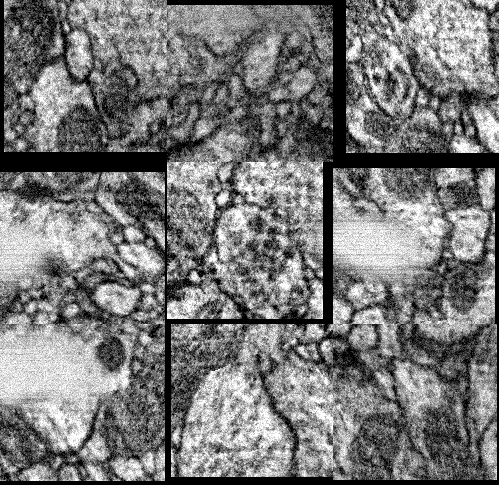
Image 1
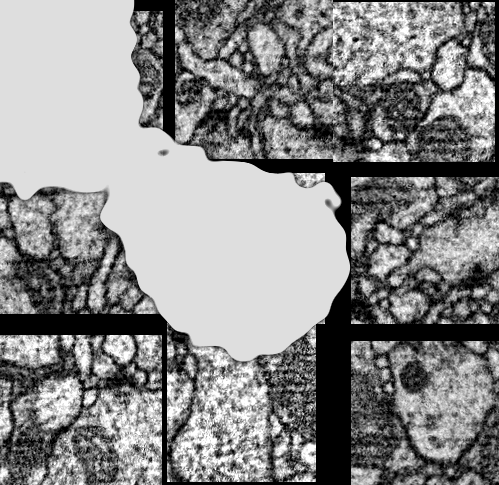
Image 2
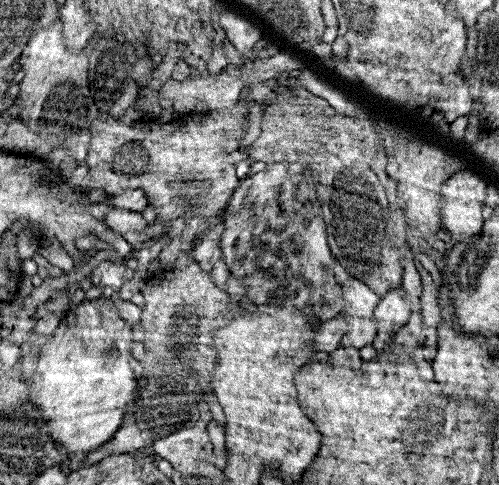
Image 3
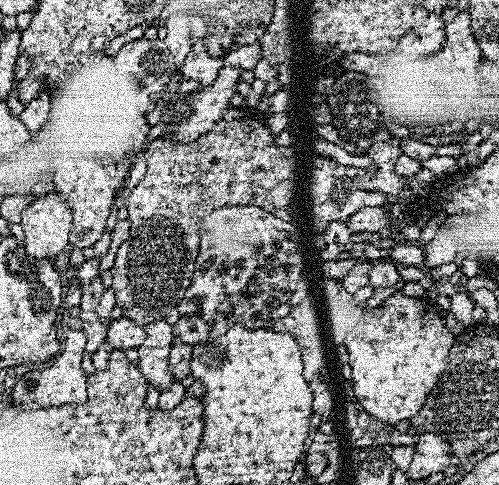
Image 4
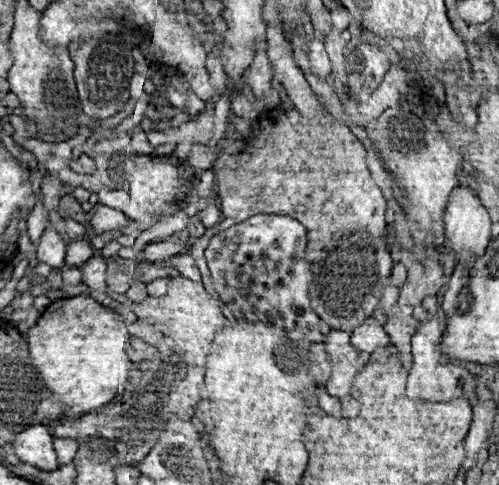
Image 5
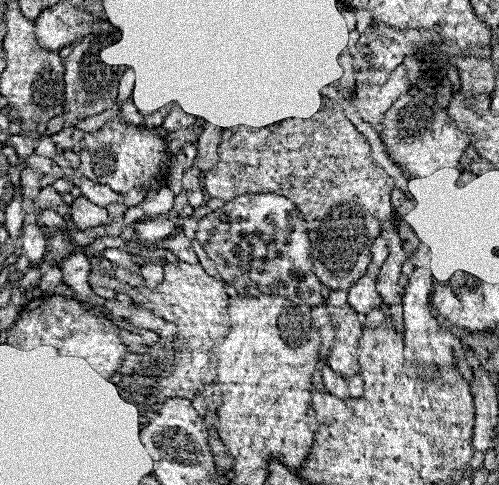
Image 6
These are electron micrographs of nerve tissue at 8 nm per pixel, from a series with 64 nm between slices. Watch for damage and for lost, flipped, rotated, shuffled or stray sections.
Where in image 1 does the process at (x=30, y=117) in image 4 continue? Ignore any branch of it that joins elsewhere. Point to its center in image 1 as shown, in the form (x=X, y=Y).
(x=488, y=134)

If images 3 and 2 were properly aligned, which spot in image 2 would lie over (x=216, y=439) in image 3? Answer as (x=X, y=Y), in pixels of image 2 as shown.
(x=279, y=452)

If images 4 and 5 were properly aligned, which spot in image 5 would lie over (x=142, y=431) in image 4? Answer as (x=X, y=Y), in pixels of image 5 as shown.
(x=353, y=430)

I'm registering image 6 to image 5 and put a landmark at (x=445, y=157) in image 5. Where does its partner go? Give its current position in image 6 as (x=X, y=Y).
(x=451, y=144)

